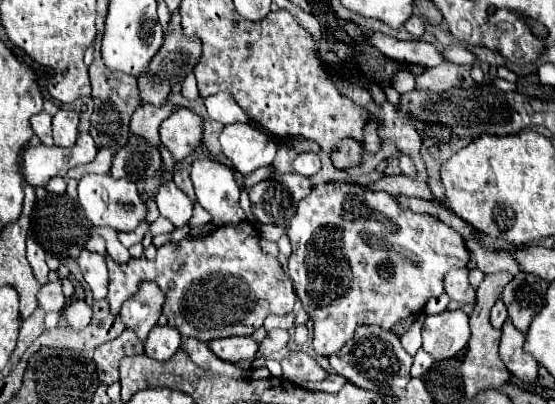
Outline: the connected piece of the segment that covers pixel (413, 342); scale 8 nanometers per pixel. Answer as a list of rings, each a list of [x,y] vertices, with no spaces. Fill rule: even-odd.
[[[421,313],[417,317],[417,321],[409,327],[409,331],[401,337],[401,343],[403,343],[403,349],[409,353],[409,355],[415,355],[417,349],[421,347],[421,329],[423,329],[423,319],[427,317],[427,313]]]

